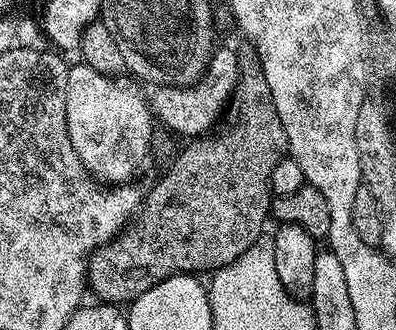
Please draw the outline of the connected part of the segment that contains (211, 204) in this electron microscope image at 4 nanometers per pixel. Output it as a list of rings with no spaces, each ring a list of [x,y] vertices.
[[[247,45],[241,47],[242,49],[239,48],[237,54],[236,85],[230,92],[230,98],[226,106],[228,124],[225,125],[224,131],[218,132],[217,135],[214,135],[215,133],[208,133],[203,137],[197,138],[195,141],[185,142],[188,144],[177,153],[176,160],[168,167],[168,172],[149,191],[146,191],[140,204],[139,212],[135,216],[134,225],[121,231],[115,239],[112,239],[106,246],[100,247],[90,257],[88,262],[88,282],[91,294],[93,291],[100,298],[97,300],[103,301],[108,305],[128,305],[131,304],[132,300],[142,297],[142,293],[146,293],[146,289],[154,289],[154,285],[166,281],[169,275],[201,273],[200,271],[214,273],[218,269],[230,265],[230,261],[242,257],[242,253],[246,253],[246,249],[250,249],[250,245],[254,245],[254,241],[265,234],[264,222],[269,222],[272,200],[274,198],[272,186],[270,185],[270,173],[274,173],[274,165],[278,165],[278,161],[282,161],[289,154],[288,138],[286,137],[286,129],[282,129],[282,121],[278,117],[278,109],[274,109],[274,97],[270,97],[270,85],[266,85],[266,73],[262,73],[262,65],[258,61],[256,51],[253,47]]]

